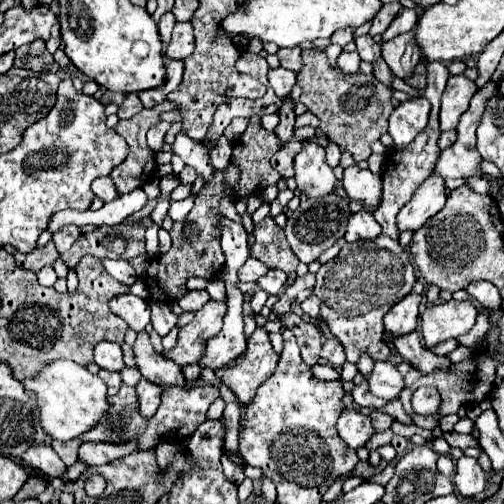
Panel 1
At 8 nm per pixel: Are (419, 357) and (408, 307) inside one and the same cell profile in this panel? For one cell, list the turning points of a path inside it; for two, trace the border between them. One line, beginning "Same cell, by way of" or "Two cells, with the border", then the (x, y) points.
Two cells, with the border (390, 338), (393, 336), (404, 336), (406, 335), (406, 333), (412, 333), (412, 331), (417, 331), (418, 329)

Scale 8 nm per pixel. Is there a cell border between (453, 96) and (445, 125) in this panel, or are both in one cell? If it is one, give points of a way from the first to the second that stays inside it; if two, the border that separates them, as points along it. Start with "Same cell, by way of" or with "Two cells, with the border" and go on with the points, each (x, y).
Same cell, by way of (449, 111)

